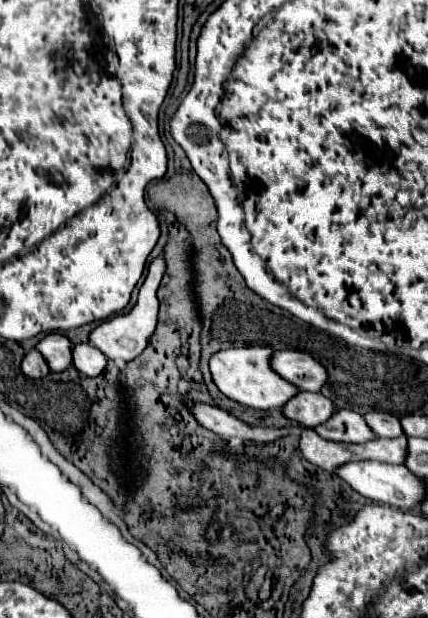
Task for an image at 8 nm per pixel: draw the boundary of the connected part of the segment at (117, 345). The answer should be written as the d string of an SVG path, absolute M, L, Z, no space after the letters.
M163 255L155 257L149 265L149 273L147 273L147 279L139 291L139 303L125 315L117 315L117 317L111 317L107 321L103 321L99 327L95 327L95 331L91 333L91 343L111 361L117 361L117 359L123 359L123 361L131 361L135 359L137 355L141 355L151 339L151 335L155 333L155 327L157 327L157 311L159 311L159 301L157 301L157 289L159 289L159 283L163 279L163 271L165 271L165 259Z

